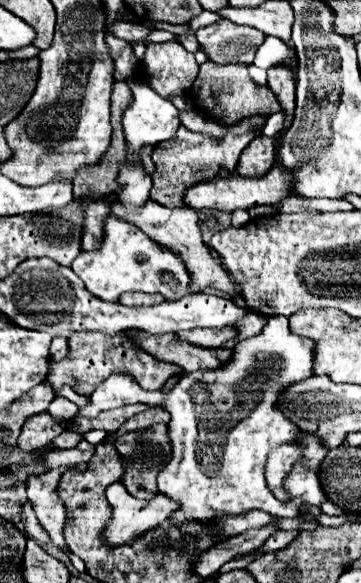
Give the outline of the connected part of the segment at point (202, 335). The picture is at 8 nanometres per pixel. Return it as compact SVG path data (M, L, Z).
M197 328L197 330L185 330L177 332L177 340L187 342L191 346L203 346L203 348L219 348L227 340L231 340L237 334L235 328Z

